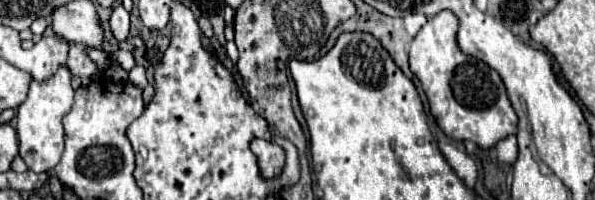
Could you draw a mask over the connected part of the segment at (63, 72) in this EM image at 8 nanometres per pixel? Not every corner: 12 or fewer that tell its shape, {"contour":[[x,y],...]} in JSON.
{"contour":[[69,69],[31,81],[17,109],[19,155],[31,171],[59,163],[71,111]]}

